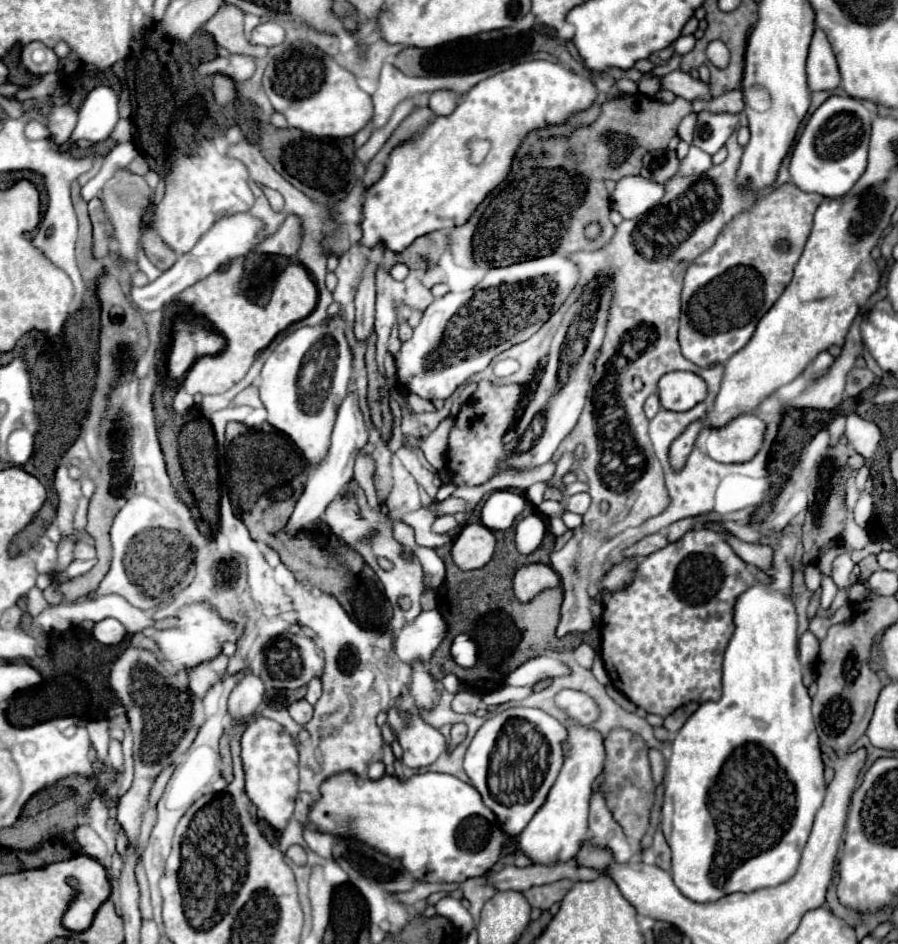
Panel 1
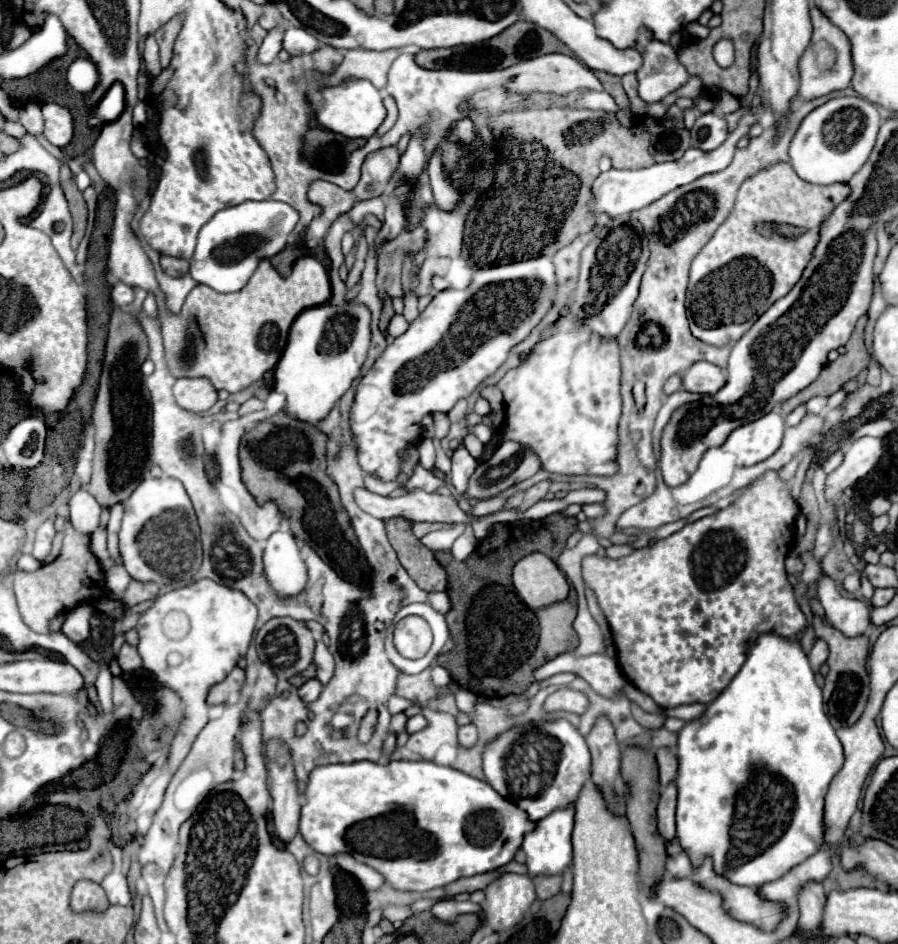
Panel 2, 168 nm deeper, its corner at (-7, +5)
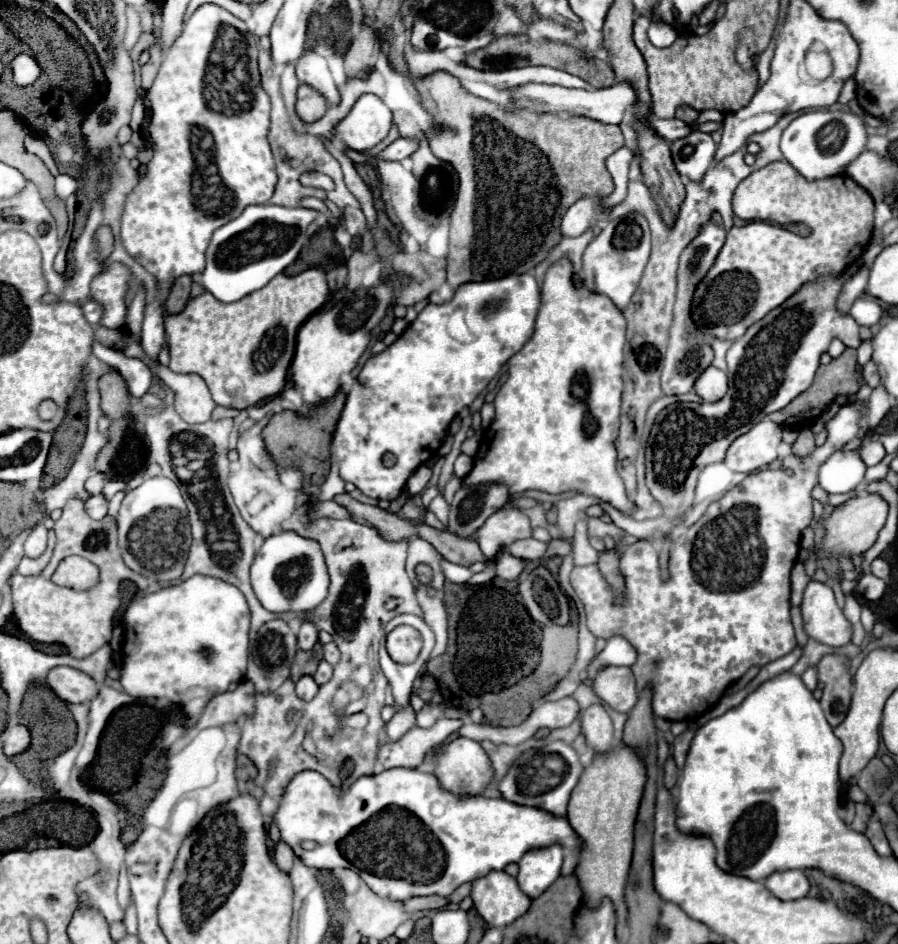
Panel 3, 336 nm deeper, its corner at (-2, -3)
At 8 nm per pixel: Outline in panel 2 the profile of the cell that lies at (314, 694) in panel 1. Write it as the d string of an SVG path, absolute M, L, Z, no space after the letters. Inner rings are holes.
M321 640L317 642L315 648L315 666L317 666L317 680L325 686L333 676L335 662L333 662L333 654L327 650L327 646Z

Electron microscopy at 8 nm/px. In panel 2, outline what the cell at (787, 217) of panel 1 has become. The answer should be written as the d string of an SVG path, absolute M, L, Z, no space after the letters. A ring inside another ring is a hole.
M775 164L773 168L767 168L765 172L759 172L757 176L751 176L741 184L735 208L729 214L729 218L719 226L715 236L709 240L709 244L695 256L691 264L691 276L689 276L689 288L687 288L687 302L691 302L687 310L691 334L711 346L727 346L735 344L755 322L757 318L779 298L783 298L801 278L803 268L807 266L811 252L819 240L819 222L849 194L847 184L829 184L829 186L817 186L801 180L791 164ZM773 224L789 224L789 226L801 226L805 228L803 236L791 240L773 234L771 238L761 234L761 226L773 226Z

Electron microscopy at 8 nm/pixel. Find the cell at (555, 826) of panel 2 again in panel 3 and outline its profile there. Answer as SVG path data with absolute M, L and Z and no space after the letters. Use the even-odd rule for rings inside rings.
M554 844L548 848L530 850L518 862L518 884L528 898L538 898L558 876L564 858L564 848Z

